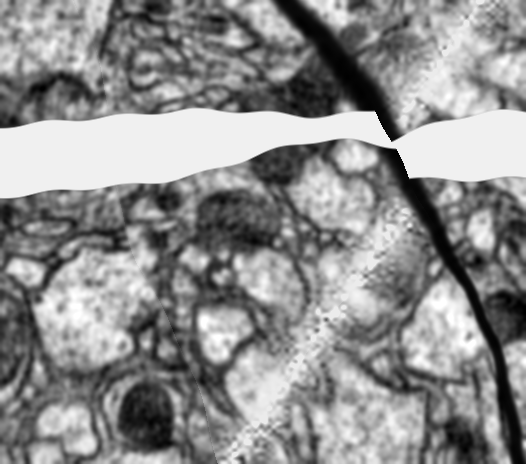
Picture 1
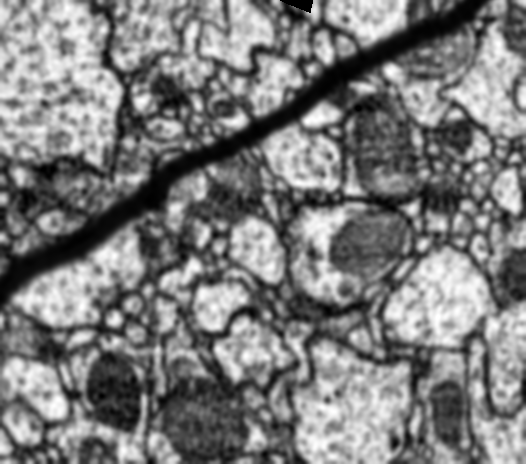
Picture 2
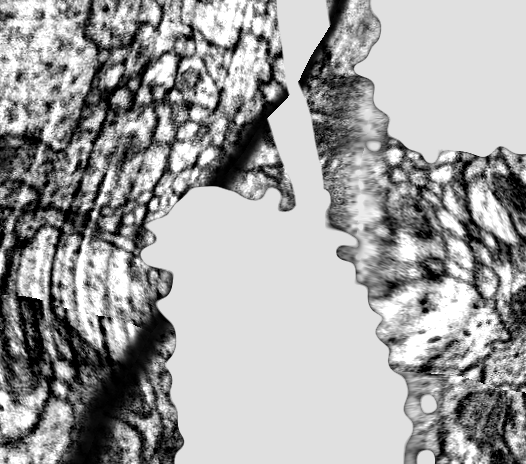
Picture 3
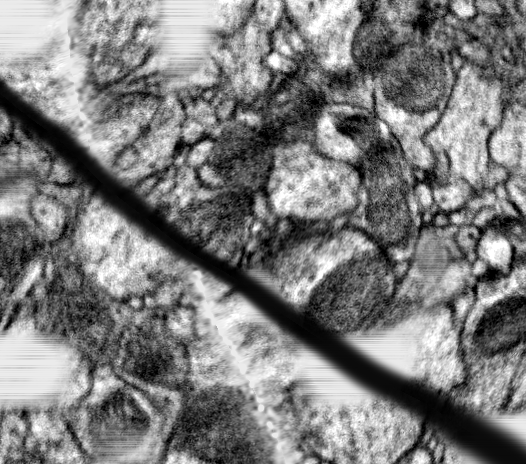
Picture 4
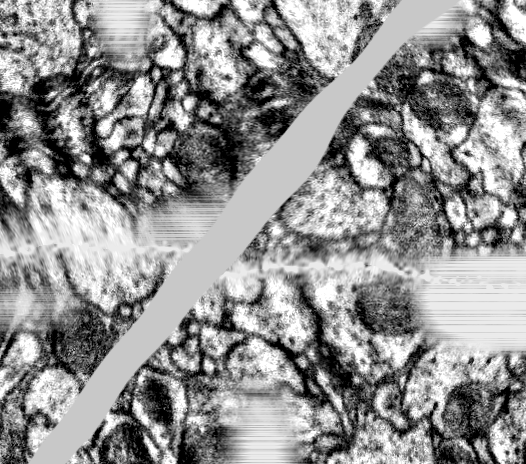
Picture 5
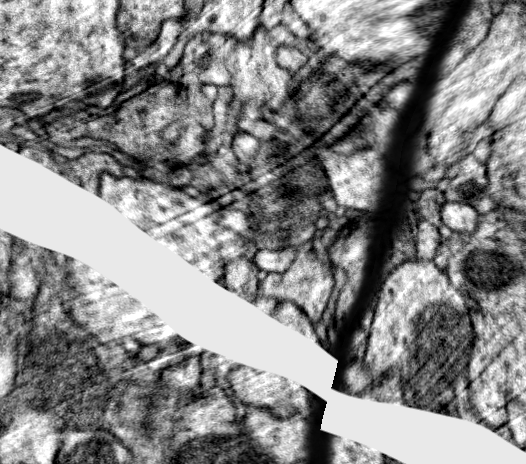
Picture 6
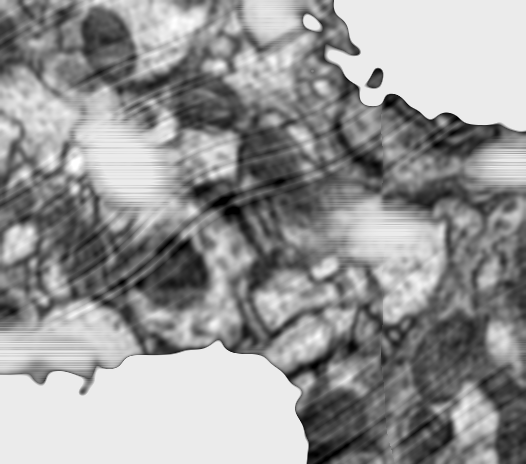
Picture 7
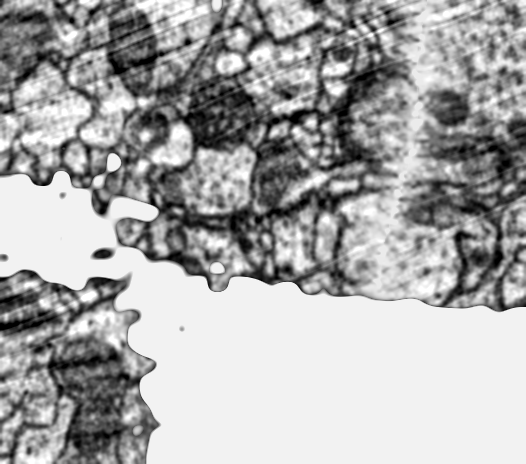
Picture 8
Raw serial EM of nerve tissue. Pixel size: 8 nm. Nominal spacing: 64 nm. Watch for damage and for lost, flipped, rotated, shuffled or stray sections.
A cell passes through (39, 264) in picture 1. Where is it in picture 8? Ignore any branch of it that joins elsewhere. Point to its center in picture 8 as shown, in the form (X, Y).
(514, 284)

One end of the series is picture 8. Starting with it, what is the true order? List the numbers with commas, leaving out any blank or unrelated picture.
8, 7, 6, 5, 4, 3, 2, 1

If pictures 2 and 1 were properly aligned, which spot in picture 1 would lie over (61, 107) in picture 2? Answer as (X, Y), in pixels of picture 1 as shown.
(75, 22)

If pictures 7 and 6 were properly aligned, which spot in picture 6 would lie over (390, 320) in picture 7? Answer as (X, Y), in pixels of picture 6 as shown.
(158, 339)

